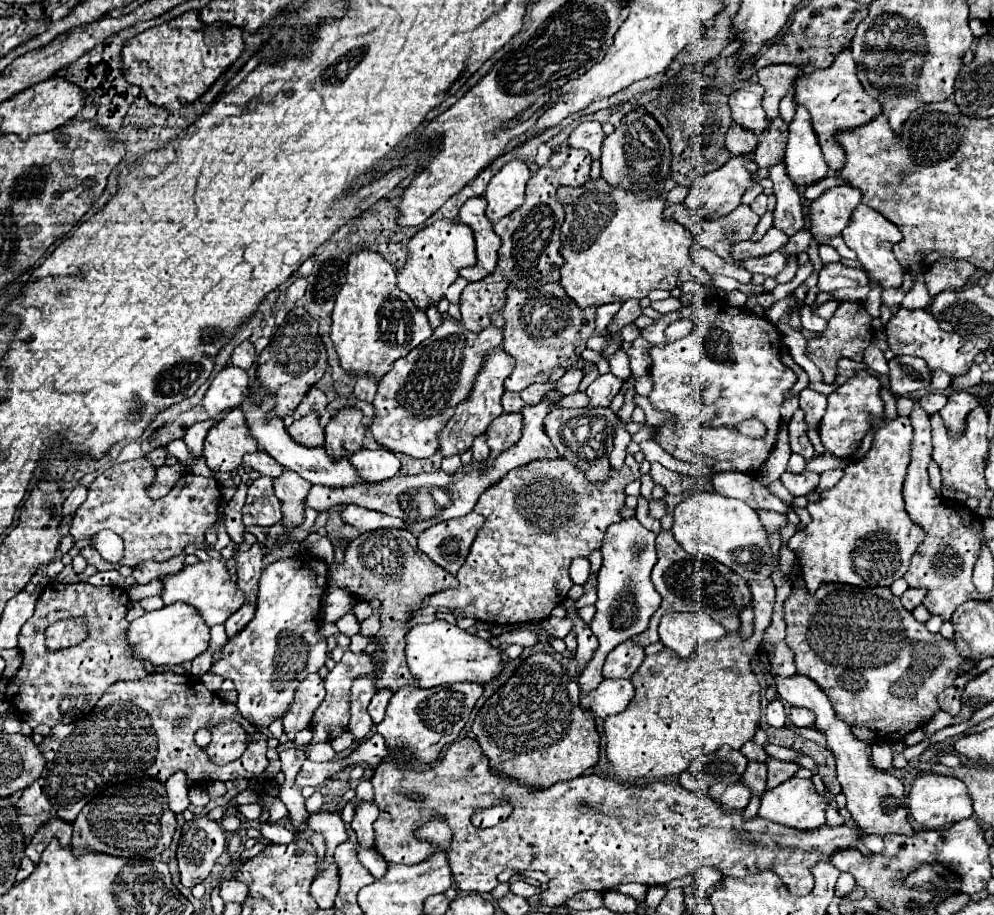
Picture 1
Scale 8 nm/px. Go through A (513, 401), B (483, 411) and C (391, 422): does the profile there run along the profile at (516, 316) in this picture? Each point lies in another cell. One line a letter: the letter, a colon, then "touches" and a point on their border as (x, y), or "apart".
A: touches (512, 391)
B: touches (513, 366)
C: touches (502, 337)

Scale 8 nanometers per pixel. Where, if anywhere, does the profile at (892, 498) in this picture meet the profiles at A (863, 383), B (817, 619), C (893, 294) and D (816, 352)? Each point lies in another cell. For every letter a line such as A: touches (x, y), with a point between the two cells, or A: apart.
A: touches (874, 420)
B: touches (837, 582)
C: apart
D: apart

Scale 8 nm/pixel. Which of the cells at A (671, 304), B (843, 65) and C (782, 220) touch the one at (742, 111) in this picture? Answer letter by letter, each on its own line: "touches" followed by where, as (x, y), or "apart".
A: apart
B: apart
C: apart

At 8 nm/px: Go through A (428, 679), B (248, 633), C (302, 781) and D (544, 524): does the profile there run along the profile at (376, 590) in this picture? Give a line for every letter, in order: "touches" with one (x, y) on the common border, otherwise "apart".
A: touches (406, 658)
B: touches (326, 576)
C: apart
D: touches (442, 591)

